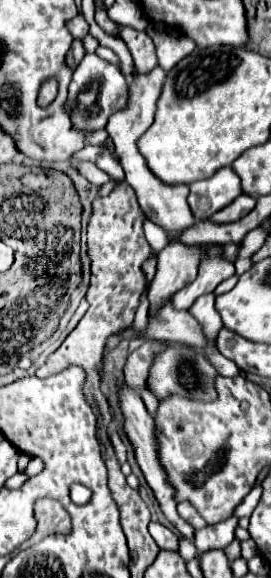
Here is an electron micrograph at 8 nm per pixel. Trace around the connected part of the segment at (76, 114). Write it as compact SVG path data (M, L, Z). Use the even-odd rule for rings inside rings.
M85 54L77 70L73 72L73 80L69 84L67 110L71 112L71 120L75 128L83 132L99 130L107 124L109 114L119 112L119 108L127 106L127 78L121 74L119 66L99 58L97 54Z

